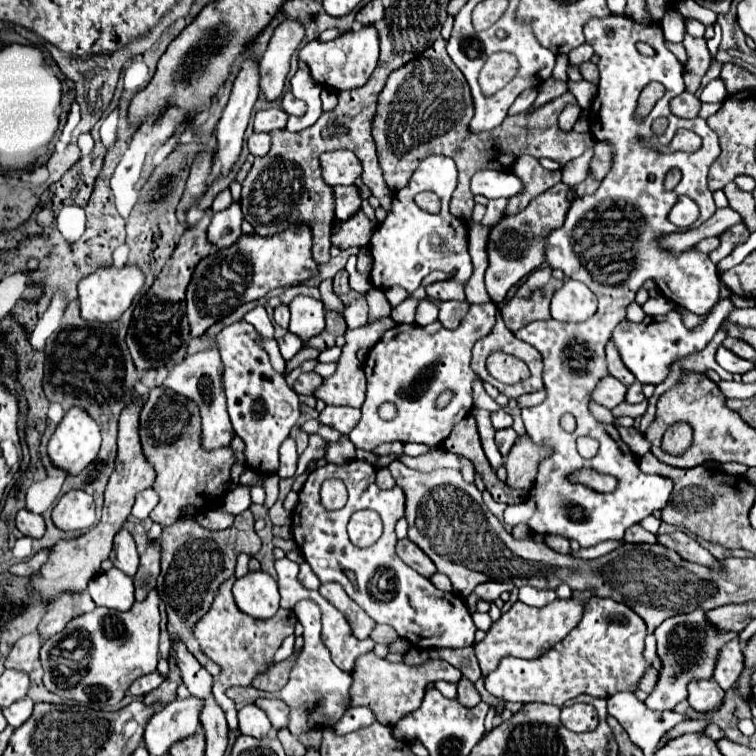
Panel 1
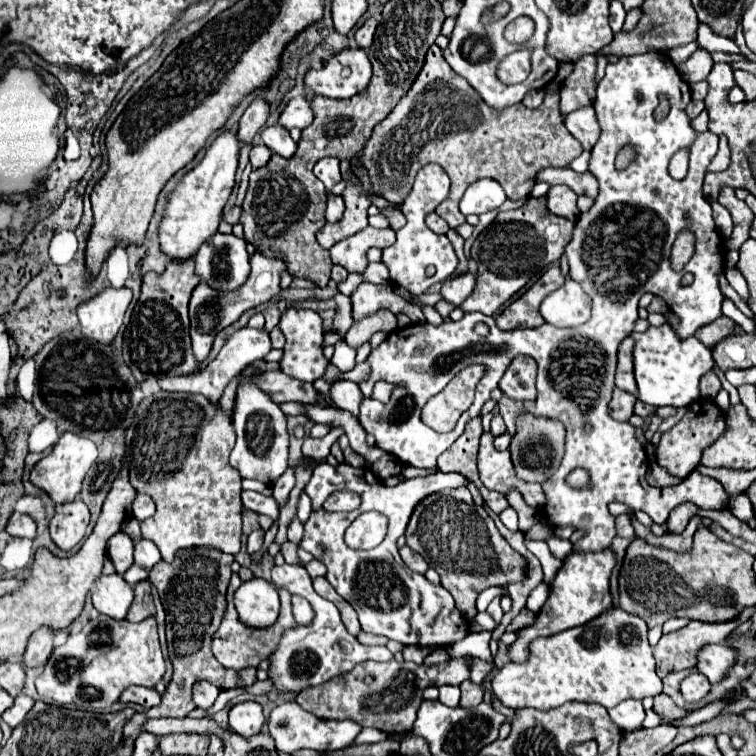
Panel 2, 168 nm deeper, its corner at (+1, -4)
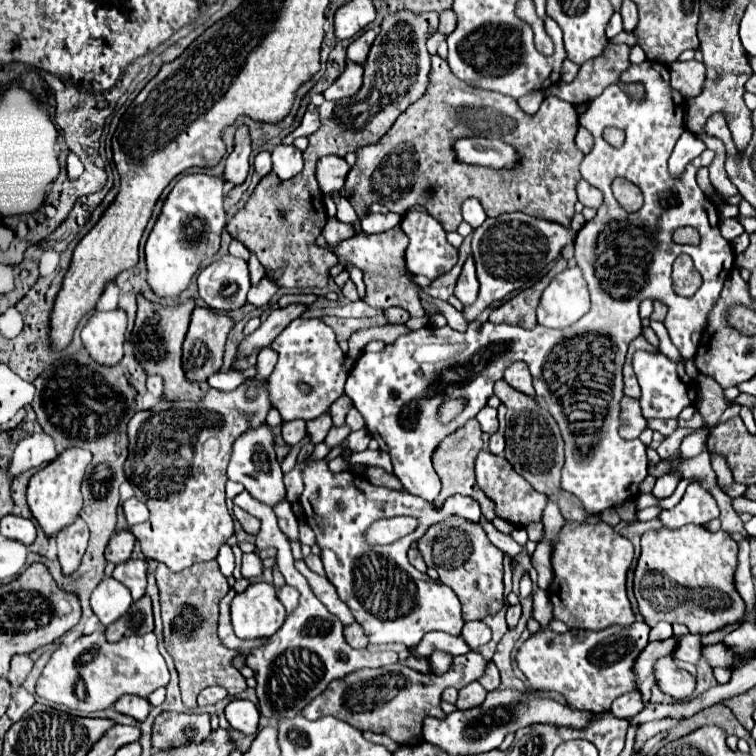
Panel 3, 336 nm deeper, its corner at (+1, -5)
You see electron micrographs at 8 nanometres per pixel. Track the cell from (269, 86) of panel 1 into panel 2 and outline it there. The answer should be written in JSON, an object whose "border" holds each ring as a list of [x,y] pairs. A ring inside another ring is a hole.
{"border":[[[256,98],[246,108],[246,112],[242,114],[240,124],[236,128],[236,138],[240,144],[252,144],[252,138],[258,134],[258,130],[264,126],[264,122],[268,118],[268,110],[270,110],[270,106],[262,98]]]}

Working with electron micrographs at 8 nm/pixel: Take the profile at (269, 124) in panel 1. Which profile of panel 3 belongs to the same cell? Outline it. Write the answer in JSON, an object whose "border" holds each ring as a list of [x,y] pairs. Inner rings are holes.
{"border":[[[278,143],[272,149],[272,161],[274,161],[274,173],[280,179],[292,179],[296,173],[302,171],[302,151],[296,149],[294,145],[284,145]]]}

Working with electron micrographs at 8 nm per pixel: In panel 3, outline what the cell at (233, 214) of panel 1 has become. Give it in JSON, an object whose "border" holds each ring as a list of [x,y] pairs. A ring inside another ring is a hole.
{"border":[[[222,255],[198,273],[200,299],[216,311],[234,311],[246,303],[250,289],[248,263],[234,255]]]}

